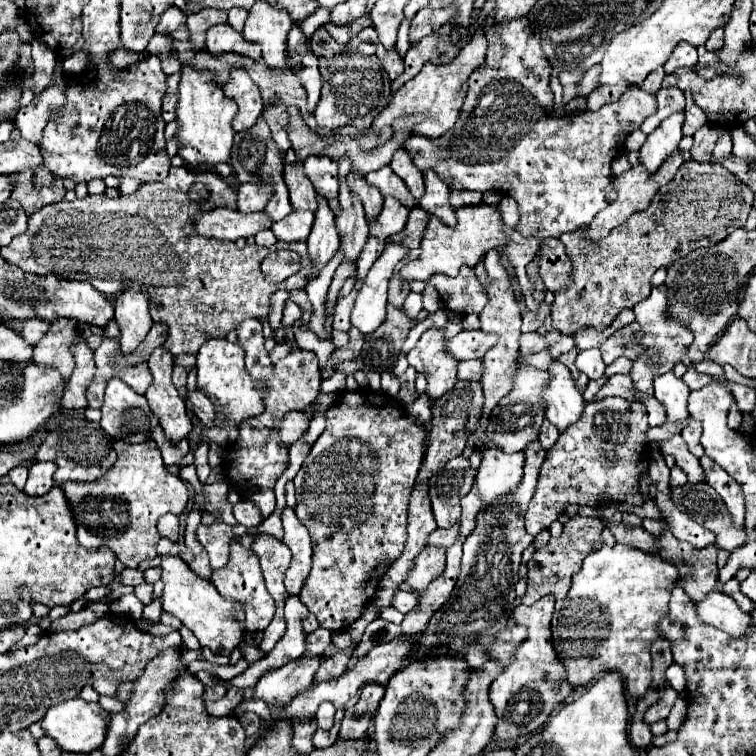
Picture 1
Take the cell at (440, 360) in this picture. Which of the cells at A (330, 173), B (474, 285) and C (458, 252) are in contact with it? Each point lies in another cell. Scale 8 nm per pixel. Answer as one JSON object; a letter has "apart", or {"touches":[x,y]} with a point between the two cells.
{"A":"apart","B":"apart","C":"apart"}

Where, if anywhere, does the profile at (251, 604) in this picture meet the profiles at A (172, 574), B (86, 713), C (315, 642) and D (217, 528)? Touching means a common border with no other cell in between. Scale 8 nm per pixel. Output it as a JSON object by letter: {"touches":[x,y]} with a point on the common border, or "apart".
{"A":{"touches":[230,598]},"B":"apart","C":"apart","D":{"touches":[228,555]}}

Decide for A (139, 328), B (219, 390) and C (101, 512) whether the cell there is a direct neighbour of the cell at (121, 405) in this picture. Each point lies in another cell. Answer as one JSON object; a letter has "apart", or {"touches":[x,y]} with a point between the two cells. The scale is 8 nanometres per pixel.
{"A":"apart","B":"apart","C":{"touches":[132,442]}}

